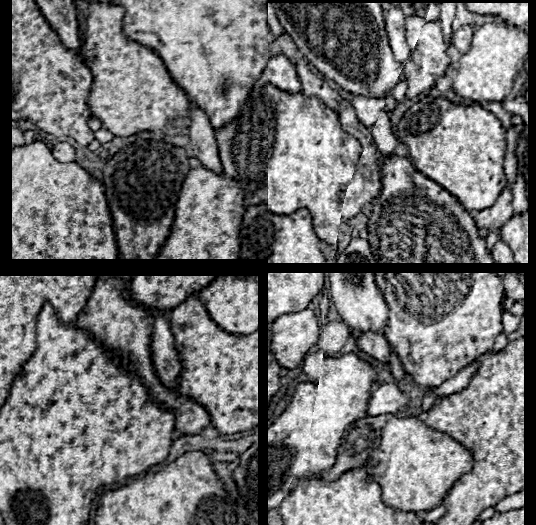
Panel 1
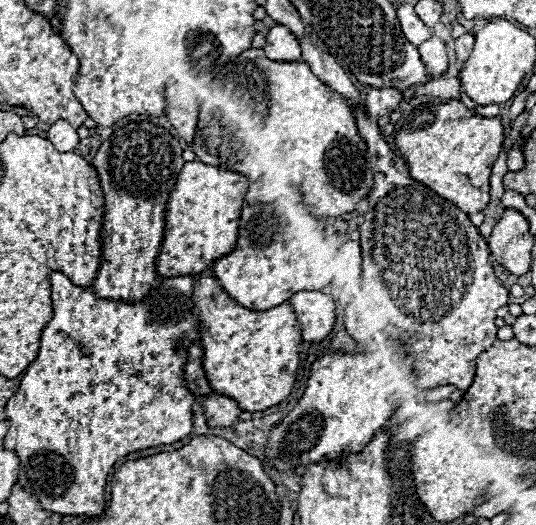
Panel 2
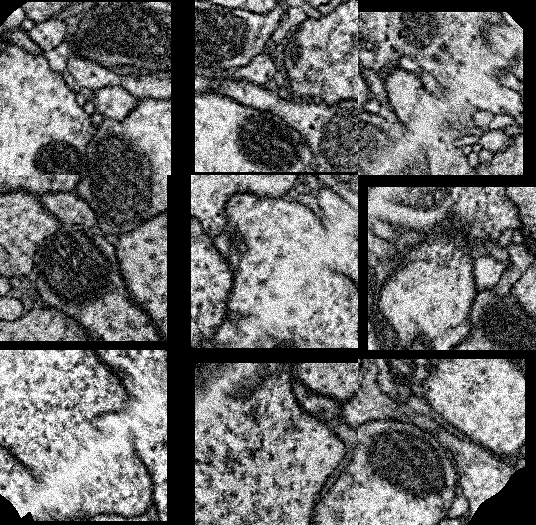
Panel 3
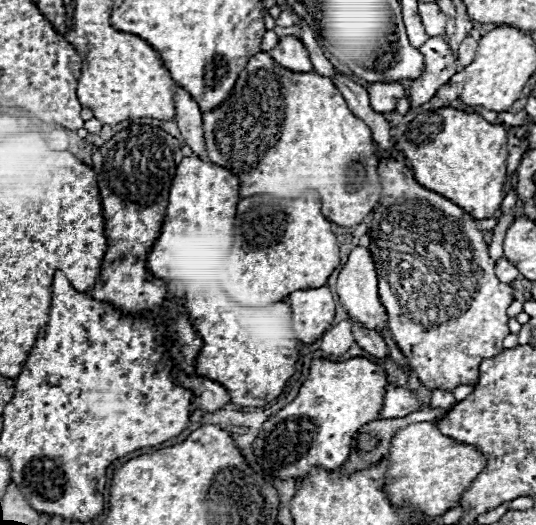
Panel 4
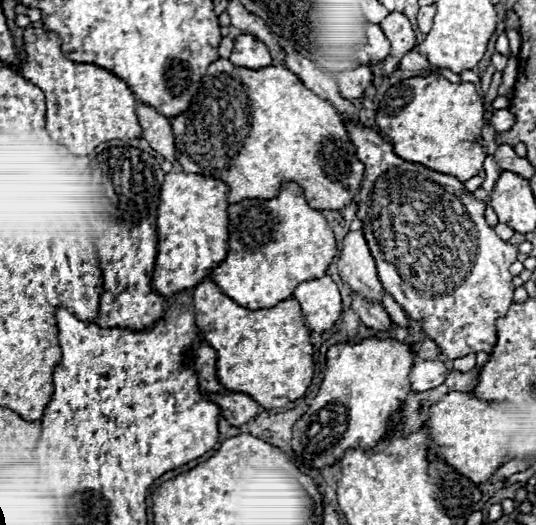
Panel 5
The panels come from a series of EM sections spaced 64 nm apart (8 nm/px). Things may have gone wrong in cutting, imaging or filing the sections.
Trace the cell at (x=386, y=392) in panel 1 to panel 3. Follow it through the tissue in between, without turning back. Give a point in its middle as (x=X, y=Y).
(x=488, y=271)

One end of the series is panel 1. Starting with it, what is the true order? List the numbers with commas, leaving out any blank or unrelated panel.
1, 4, 5, 2, 3

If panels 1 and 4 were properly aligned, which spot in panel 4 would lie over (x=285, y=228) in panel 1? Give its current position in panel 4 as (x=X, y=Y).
(x=299, y=212)

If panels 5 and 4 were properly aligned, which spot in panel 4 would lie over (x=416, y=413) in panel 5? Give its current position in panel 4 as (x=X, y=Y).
(x=386, y=437)

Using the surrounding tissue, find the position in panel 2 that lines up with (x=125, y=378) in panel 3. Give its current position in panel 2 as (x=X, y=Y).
(x=103, y=263)

